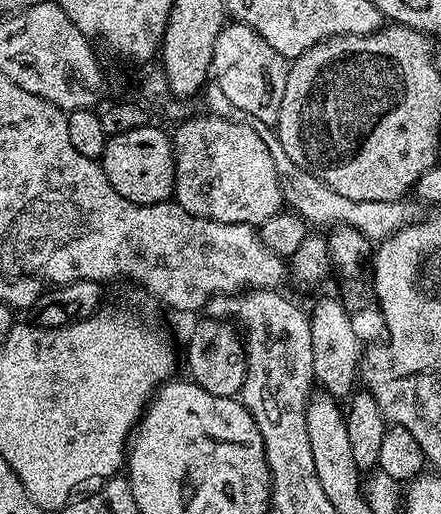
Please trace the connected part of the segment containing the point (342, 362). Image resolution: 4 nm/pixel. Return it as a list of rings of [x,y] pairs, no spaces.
[[[318,301],[308,313],[312,327],[312,367],[314,380],[333,397],[346,399],[355,392],[360,377],[360,362],[364,352],[363,341],[352,331],[351,320],[343,302]]]

